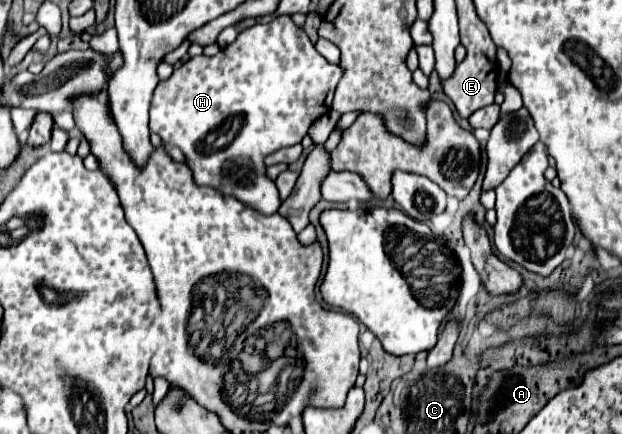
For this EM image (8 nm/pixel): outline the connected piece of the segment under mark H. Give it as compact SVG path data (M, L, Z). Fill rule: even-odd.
M279 16L279 20L271 24L257 24L243 30L237 40L217 56L193 56L173 70L171 78L159 82L155 88L149 116L153 132L157 132L165 144L179 146L185 152L197 184L207 184L231 194L263 214L275 214L279 194L275 192L275 184L265 176L263 158L281 148L299 144L311 124L329 114L329 96L333 96L339 78L341 68L329 64L315 50L305 30L295 26L289 16Z

